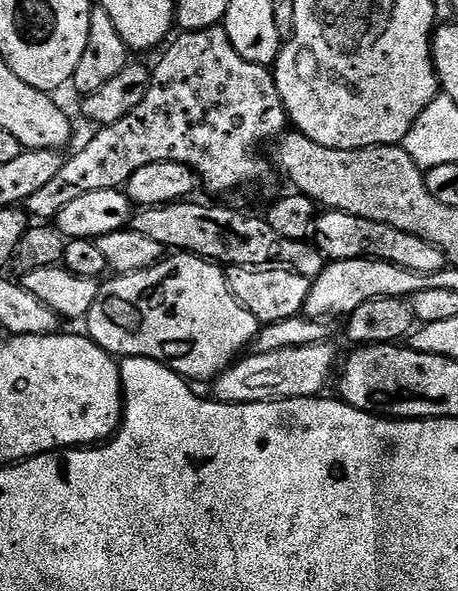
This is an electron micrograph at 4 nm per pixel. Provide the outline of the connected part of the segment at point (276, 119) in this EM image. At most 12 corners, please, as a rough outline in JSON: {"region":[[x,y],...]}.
{"region":[[223,26],[181,31],[150,90],[42,190],[90,190],[177,160],[224,196],[260,184],[290,124],[275,75]]}

